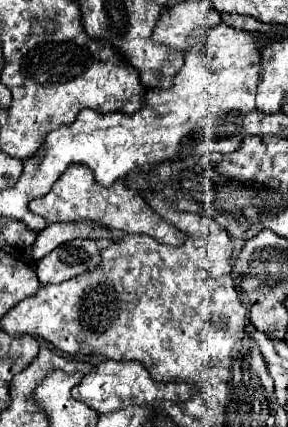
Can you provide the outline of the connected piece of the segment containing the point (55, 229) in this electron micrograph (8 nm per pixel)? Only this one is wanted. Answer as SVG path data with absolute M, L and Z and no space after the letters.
M57 223L57 225L47 225L39 235L37 241L31 247L31 255L35 261L43 259L47 253L51 253L57 245L73 239L73 237L109 237L109 233L103 227L97 227L95 223Z

